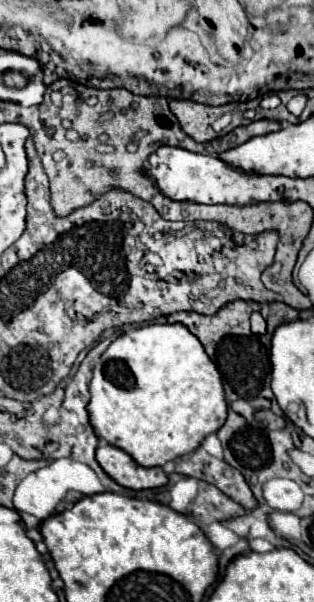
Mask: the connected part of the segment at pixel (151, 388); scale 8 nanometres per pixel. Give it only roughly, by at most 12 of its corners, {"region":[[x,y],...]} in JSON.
{"region":[[182,324],[120,334],[94,368],[96,436],[140,466],[228,412]]}

